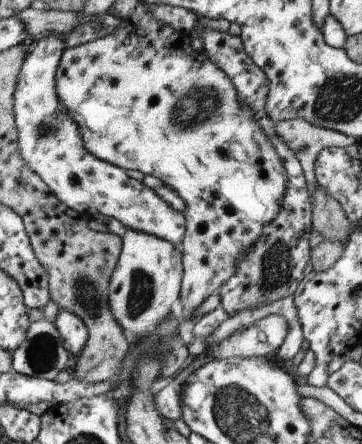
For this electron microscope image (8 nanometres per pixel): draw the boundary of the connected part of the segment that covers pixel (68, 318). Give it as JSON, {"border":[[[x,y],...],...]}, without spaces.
{"border":[[[59,309],[54,324],[61,334],[63,345],[70,355],[80,355],[87,343],[87,326],[80,317],[67,309]]]}

